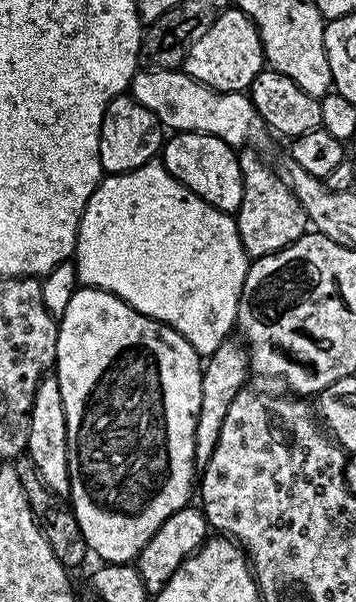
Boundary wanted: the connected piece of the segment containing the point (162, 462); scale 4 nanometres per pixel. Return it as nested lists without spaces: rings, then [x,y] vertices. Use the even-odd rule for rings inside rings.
[[[82,287],[75,290],[72,301],[68,301],[68,309],[60,316],[58,325],[58,362],[56,374],[60,381],[60,397],[64,397],[64,417],[66,418],[66,440],[68,441],[68,473],[70,474],[70,494],[68,502],[74,511],[76,521],[80,525],[80,533],[84,533],[84,541],[91,552],[102,558],[103,564],[133,564],[138,558],[140,549],[148,545],[148,537],[172,517],[181,507],[191,502],[190,490],[196,487],[196,464],[194,461],[194,434],[196,433],[196,417],[200,413],[200,381],[202,380],[203,360],[188,345],[188,341],[178,331],[174,331],[166,323],[157,323],[130,307],[120,297],[110,291],[100,291],[96,287]]]

